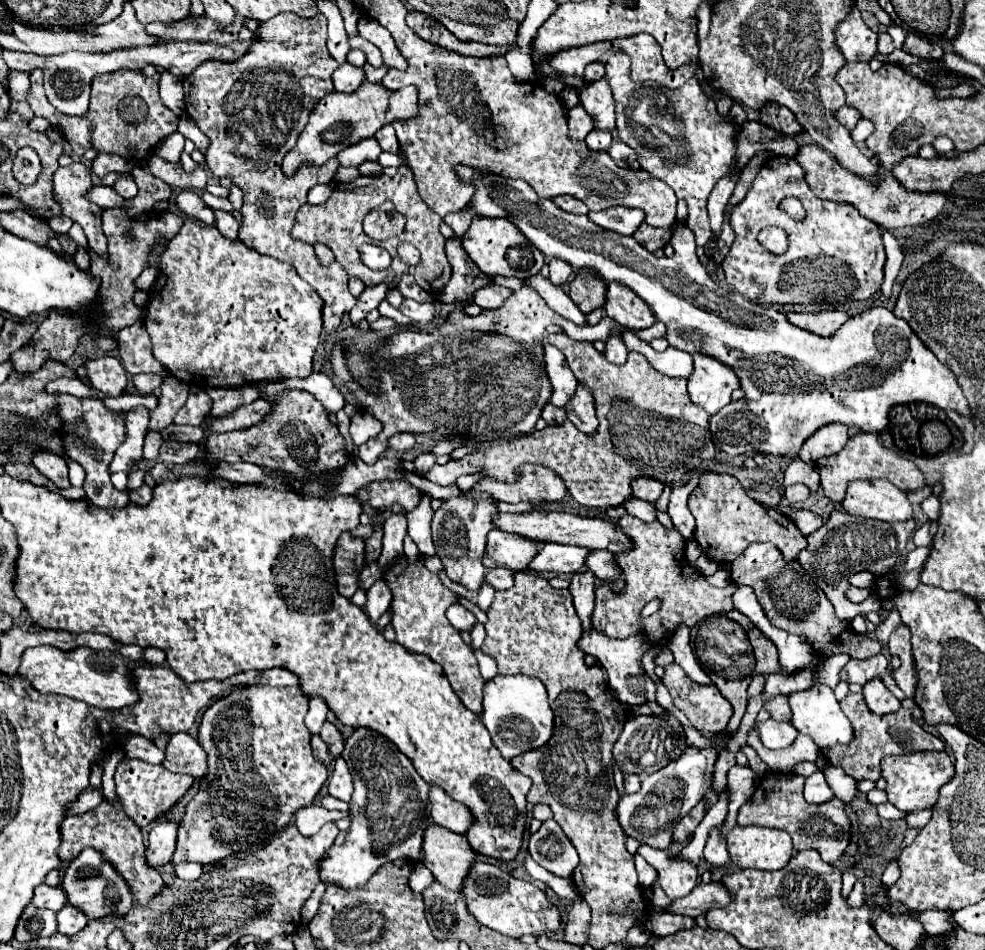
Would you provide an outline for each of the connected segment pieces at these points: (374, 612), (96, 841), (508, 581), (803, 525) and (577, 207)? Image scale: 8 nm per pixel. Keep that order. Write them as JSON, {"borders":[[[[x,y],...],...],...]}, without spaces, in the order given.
{"borders":[[[[379,578],[369,590],[367,590],[367,604],[365,604],[365,612],[367,616],[377,622],[379,616],[391,606],[391,600],[393,600],[393,594],[387,586],[387,582],[383,578]]],[[[103,800],[97,808],[85,812],[85,814],[79,814],[79,816],[67,816],[63,820],[63,844],[59,848],[59,856],[63,856],[63,860],[71,862],[85,848],[95,848],[97,852],[101,852],[103,860],[107,860],[117,870],[117,874],[127,882],[133,898],[139,904],[149,904],[149,900],[153,900],[165,886],[161,872],[153,870],[145,860],[141,828],[135,826],[135,822],[121,810],[121,804],[111,806]]],[[[491,568],[485,576],[487,584],[491,584],[495,590],[507,590],[513,584],[513,574],[507,568]]],[[[781,508],[781,510],[783,510],[783,514],[787,514],[789,518],[793,518],[795,526],[797,526],[805,536],[809,536],[811,532],[815,532],[815,530],[823,524],[821,516],[817,516],[817,514],[811,512],[811,510],[793,510],[793,508]]],[[[559,196],[559,198],[555,198],[553,200],[559,208],[563,208],[565,212],[573,212],[573,214],[587,214],[589,212],[589,208],[581,202],[581,200],[577,200],[577,198],[573,198],[573,196]]]]}

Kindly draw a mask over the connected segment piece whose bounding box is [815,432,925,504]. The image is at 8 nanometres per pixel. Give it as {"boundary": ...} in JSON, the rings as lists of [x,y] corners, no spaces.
{"boundary":[[[857,434],[853,436],[847,446],[831,456],[821,458],[819,462],[815,462],[819,476],[821,476],[821,488],[825,492],[825,496],[837,504],[841,504],[845,500],[845,488],[849,482],[853,480],[875,480],[875,478],[885,478],[891,484],[895,484],[899,490],[903,492],[911,492],[917,490],[921,486],[925,486],[925,478],[923,472],[907,458],[901,458],[897,452],[889,450],[883,440],[879,436],[867,436],[867,434]]]}

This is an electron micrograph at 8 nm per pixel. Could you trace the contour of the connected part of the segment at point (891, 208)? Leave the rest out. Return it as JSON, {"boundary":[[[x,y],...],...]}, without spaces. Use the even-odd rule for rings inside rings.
{"boundary":[[[815,144],[799,146],[795,160],[803,166],[805,180],[817,198],[847,202],[847,204],[855,206],[865,218],[877,222],[883,228],[905,228],[905,226],[925,224],[925,222],[933,220],[945,204],[945,196],[939,196],[939,194],[921,196],[917,192],[903,190],[901,184],[889,172],[883,172],[883,168],[881,168],[881,176],[883,176],[881,186],[871,188],[871,184],[863,184],[863,180],[859,180],[857,176],[851,176],[847,170],[839,168],[839,162],[833,160],[833,156],[827,150],[819,148]]]}

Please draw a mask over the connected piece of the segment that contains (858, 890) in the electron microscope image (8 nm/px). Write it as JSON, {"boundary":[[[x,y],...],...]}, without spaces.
{"boundary":[[[861,882],[855,884],[853,892],[851,892],[849,898],[847,898],[847,904],[849,904],[851,908],[861,908],[861,906],[865,904],[865,898],[863,898],[863,884],[861,884]]]}

